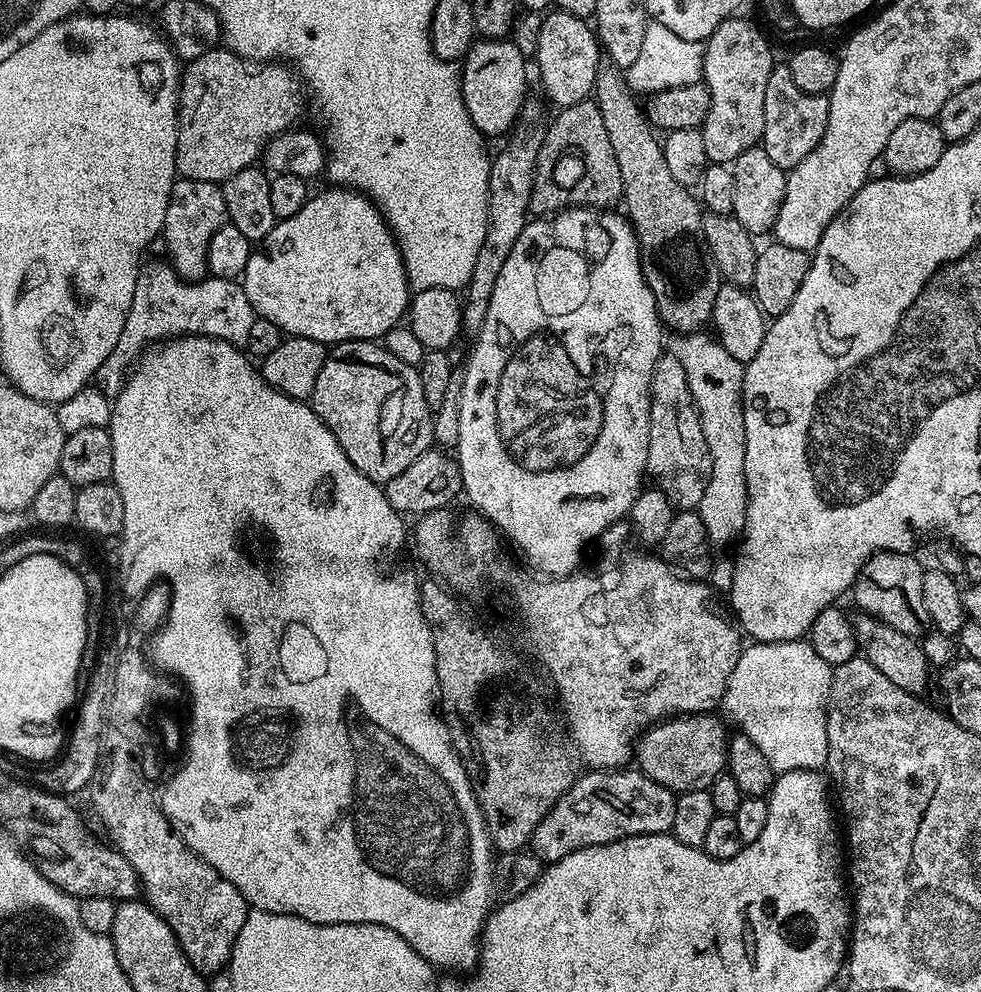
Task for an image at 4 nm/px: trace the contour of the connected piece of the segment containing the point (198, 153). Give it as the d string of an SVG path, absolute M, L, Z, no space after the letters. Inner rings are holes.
M215 46L204 52L200 57L187 61L186 67L183 69L180 78L180 113L178 114L178 146L176 147L177 173L179 173L179 175L186 180L209 180L210 182L214 182L215 184L220 184L225 180L229 180L229 178L234 174L238 174L238 170L253 167L253 165L255 165L257 161L261 159L264 147L267 146L272 139L274 139L278 134L289 131L289 129L291 129L293 126L299 125L296 123L299 122L300 115L302 115L304 112L304 96L306 100L306 88L305 85L302 83L301 77L297 75L297 73L293 71L293 69L289 67L287 63L284 62L253 62L250 60L244 60L237 52L230 52L228 51L227 47L224 46Z

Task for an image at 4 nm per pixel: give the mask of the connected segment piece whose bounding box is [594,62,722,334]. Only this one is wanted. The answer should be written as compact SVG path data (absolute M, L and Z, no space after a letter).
M612 62L601 63L594 99L602 110L602 123L606 125L606 134L610 134L610 147L614 149L614 158L618 158L618 170L622 170L624 187L622 200L623 203L628 203L626 215L632 222L632 229L636 232L636 241L640 243L640 272L654 294L656 312L667 327L669 324L673 328L671 330L673 333L699 332L711 321L714 298L718 298L718 290L722 283L720 271L714 262L714 254L706 242L705 213L697 197L670 175L670 169L666 167L661 137L648 121L647 111L642 107L641 101L640 104L636 101L639 100L637 93L628 85L623 67Z

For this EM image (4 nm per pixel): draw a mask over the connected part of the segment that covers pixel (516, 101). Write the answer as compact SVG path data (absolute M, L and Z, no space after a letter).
M503 38L503 39L477 39L475 43L472 45L472 49L468 52L468 55L464 57L462 61L462 71L460 73L460 81L462 82L462 98L466 102L466 110L470 114L470 118L472 119L472 124L476 129L480 131L485 137L491 138L491 136L500 136L503 132L508 132L512 128L512 123L517 119L518 121L521 119L524 105L526 103L526 97L528 95L528 72L530 76L530 64L526 57L519 52L518 46L512 43L511 39Z

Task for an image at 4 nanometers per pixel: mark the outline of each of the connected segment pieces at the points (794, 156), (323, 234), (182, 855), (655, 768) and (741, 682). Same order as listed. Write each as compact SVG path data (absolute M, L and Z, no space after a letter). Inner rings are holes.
M776 66L772 69L770 79L766 81L766 99L762 114L764 115L762 147L766 150L766 154L770 154L774 166L790 170L794 166L798 166L798 162L802 162L802 158L806 158L806 154L810 154L810 150L814 150L814 146L818 146L818 142L822 142L822 134L826 134L830 106L827 95L806 94L806 90L798 90L798 86L794 86L794 78L790 78L788 67Z
M343 186L309 195L298 214L277 220L270 234L253 247L242 285L259 319L274 322L288 336L314 338L325 346L343 340L379 341L405 319L410 303L404 256L388 221L364 193Z
M113 743L107 749L106 759L99 765L97 771L91 773L92 808L100 815L106 831L112 835L111 843L116 851L121 852L134 866L134 870L140 879L143 899L167 922L170 930L178 938L186 958L195 966L201 974L216 972L229 967L234 942L238 938L238 930L242 930L242 922L246 922L250 905L244 901L242 894L230 881L222 878L214 866L210 866L198 854L194 854L184 844L172 829L172 823L166 818L166 814L160 808L160 801L150 789L149 781L145 780L138 767L137 761L132 760L132 748L127 743Z
M716 714L673 716L649 727L639 737L634 748L635 763L640 763L637 764L639 771L677 794L707 790L714 782L714 778L718 778L718 774L725 771L728 763L730 732L724 729L725 721L717 716Z
M804 638L777 644L752 642L749 645L749 648L747 645L741 651L738 662L730 674L730 682L726 682L722 701L723 715L729 721L732 719L740 727L737 729L742 735L750 738L750 742L754 742L754 746L762 750L773 772L779 774L803 768L823 769L828 762L826 722L833 666L820 657L814 646Z

